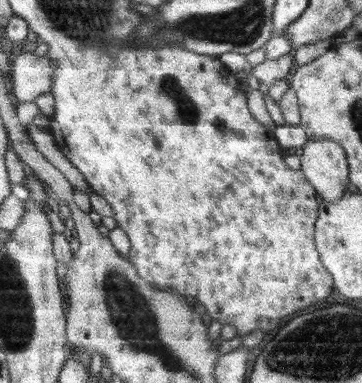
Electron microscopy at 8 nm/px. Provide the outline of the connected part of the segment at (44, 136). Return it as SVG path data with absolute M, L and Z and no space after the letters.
M31 123L29 125L29 134L38 151L41 151L67 178L75 187L75 191L80 191L87 196L91 193L89 185L84 181L82 174L78 174L76 166L68 159L54 140L50 130L42 129Z

